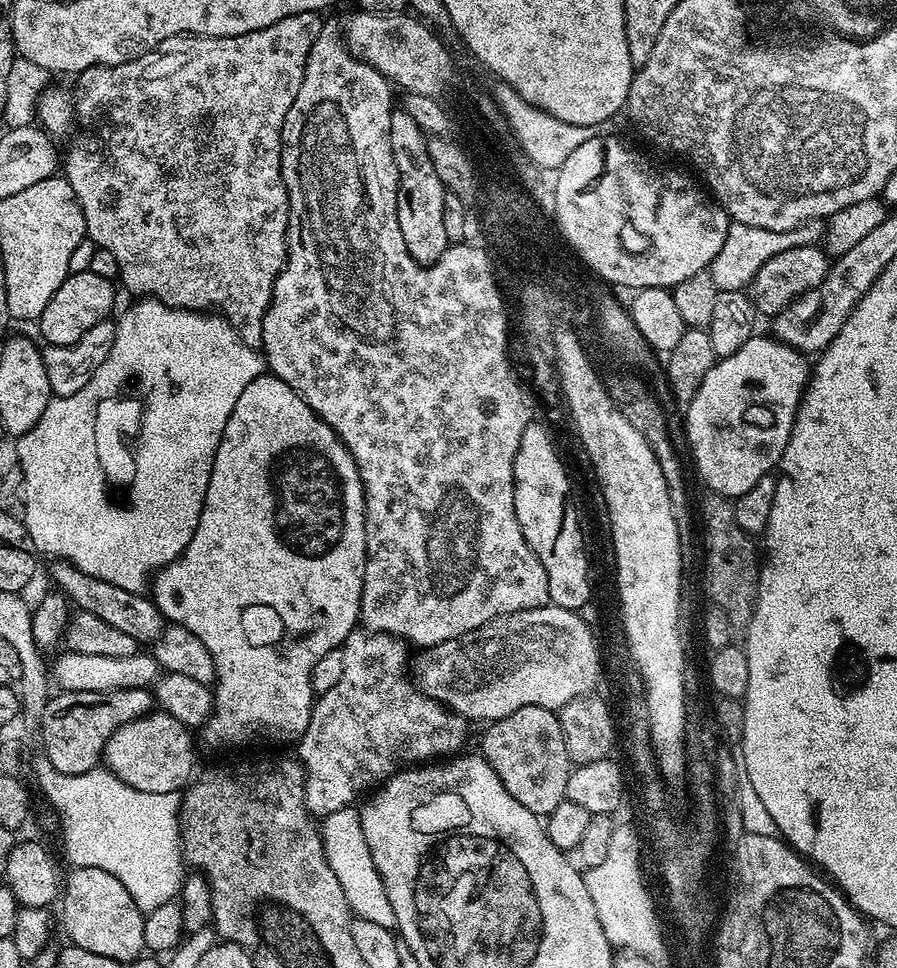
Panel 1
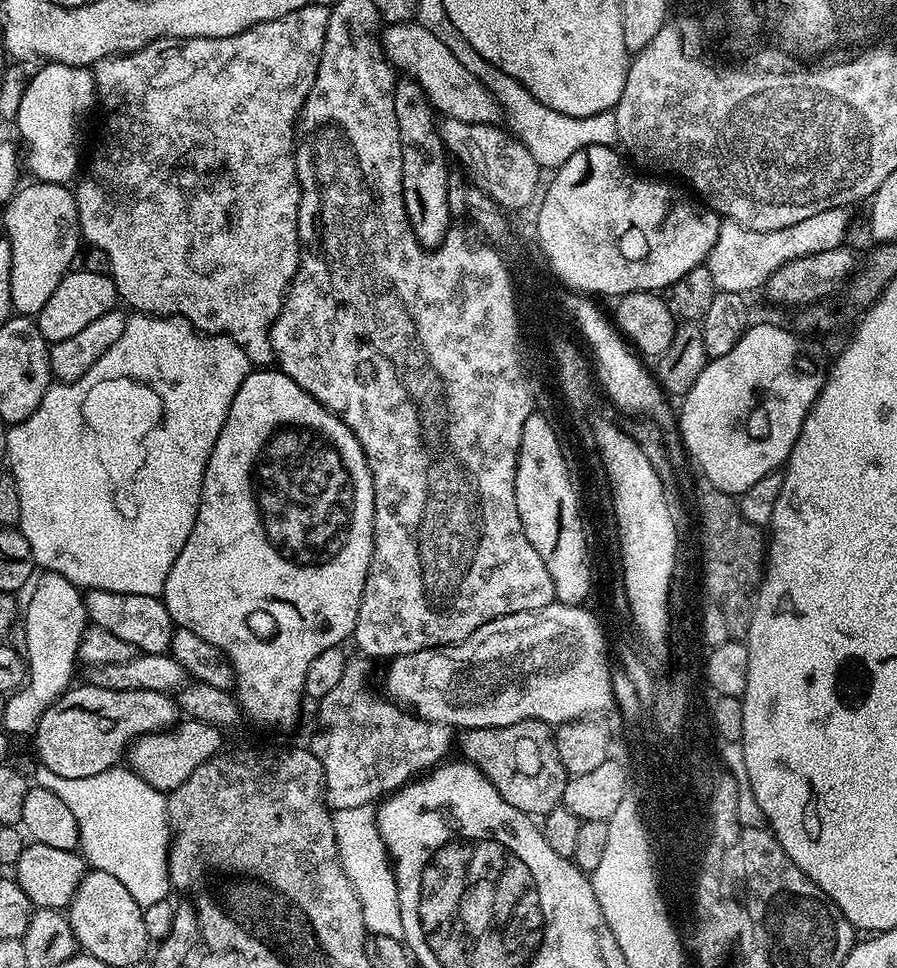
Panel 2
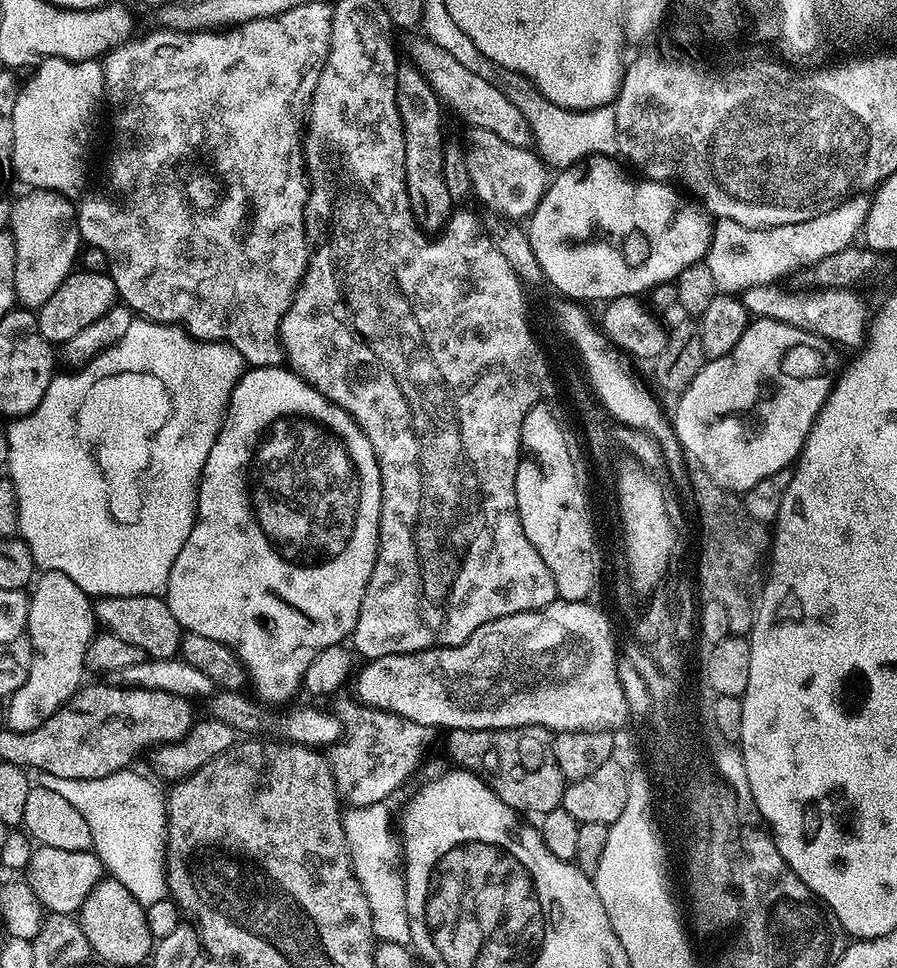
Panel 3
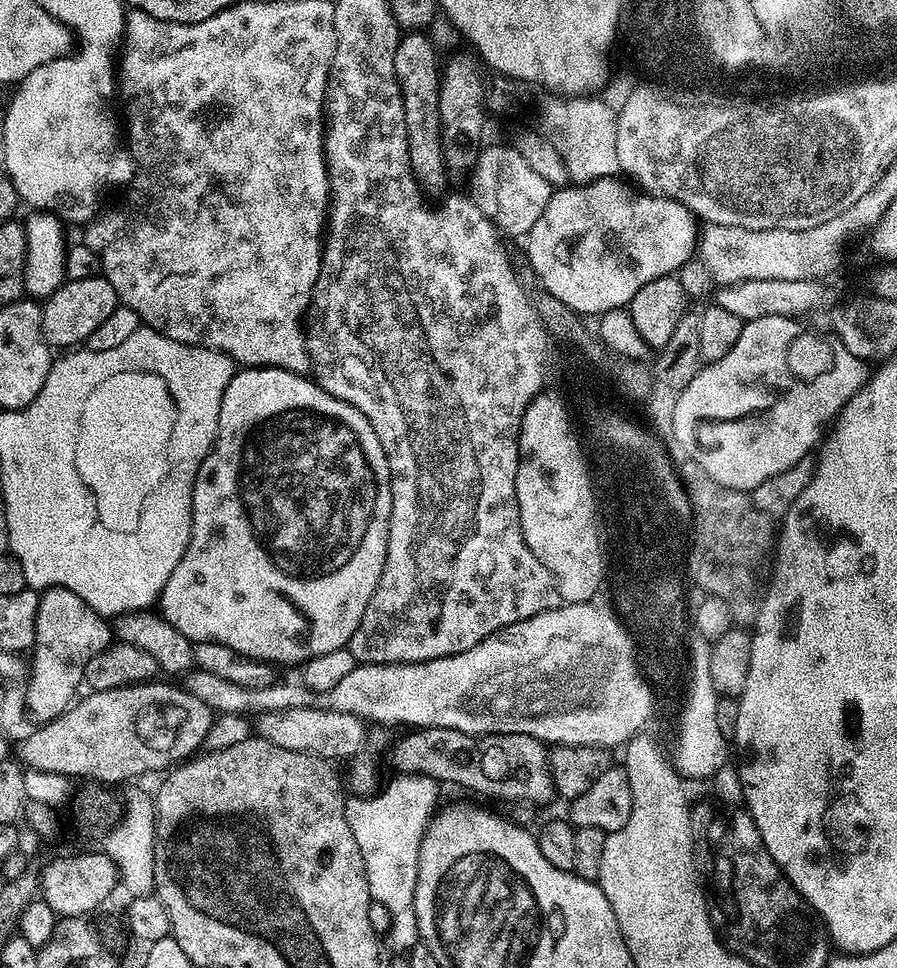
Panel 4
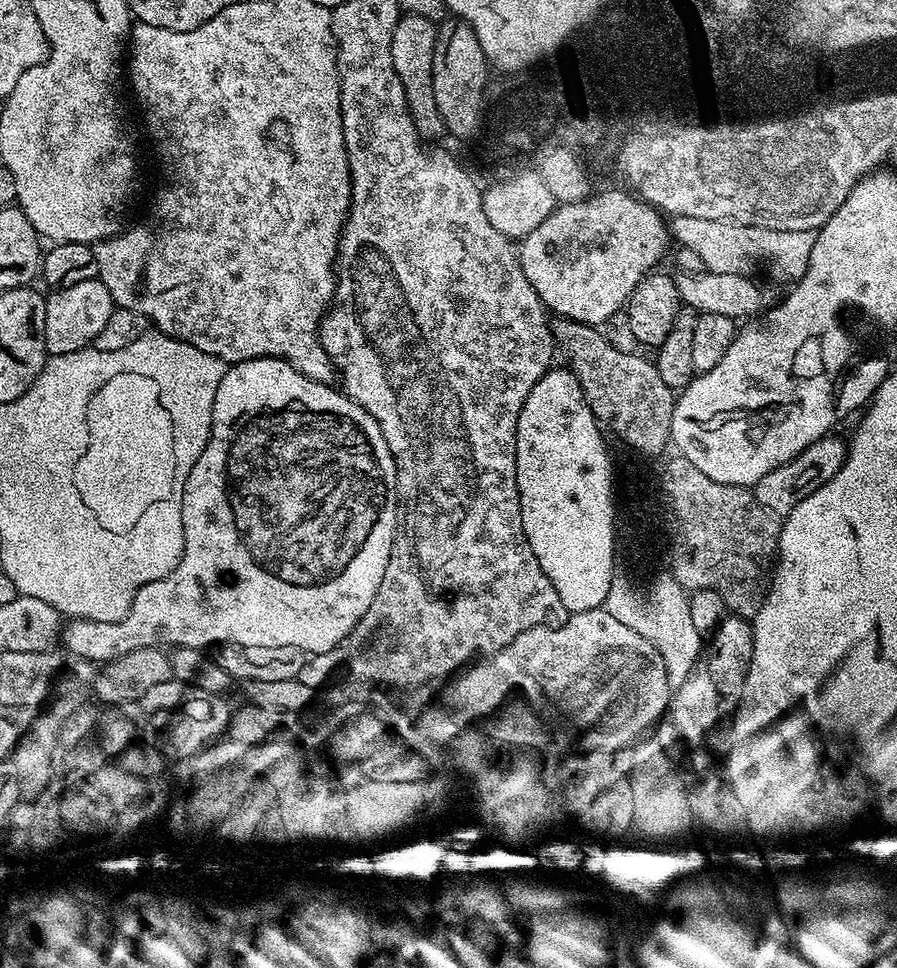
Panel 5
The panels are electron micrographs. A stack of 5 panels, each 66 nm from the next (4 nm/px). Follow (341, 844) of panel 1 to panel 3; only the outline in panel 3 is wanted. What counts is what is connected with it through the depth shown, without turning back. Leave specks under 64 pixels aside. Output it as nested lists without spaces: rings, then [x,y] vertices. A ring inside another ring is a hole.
[[[387,803],[371,804],[361,808],[349,807],[343,813],[344,837],[352,854],[352,871],[366,894],[372,915],[372,935],[385,944],[411,945],[410,922],[406,914],[406,890],[402,848],[392,837],[392,820],[388,817]]]

